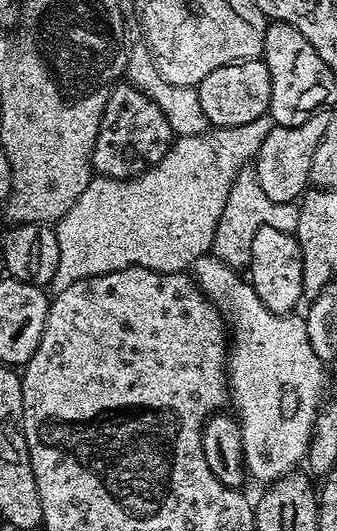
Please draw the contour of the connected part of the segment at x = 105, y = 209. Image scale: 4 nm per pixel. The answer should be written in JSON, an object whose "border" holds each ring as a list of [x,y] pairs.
{"border":[[[266,114],[230,131],[216,127],[205,135],[181,135],[160,163],[134,179],[92,178],[85,193],[77,197],[77,205],[54,224],[59,256],[50,290],[58,293],[82,279],[126,267],[186,272],[197,257],[210,252],[217,221],[221,221],[223,204],[219,201],[227,198],[229,186],[227,135],[237,154],[250,156],[269,137],[272,126],[270,114]]]}

